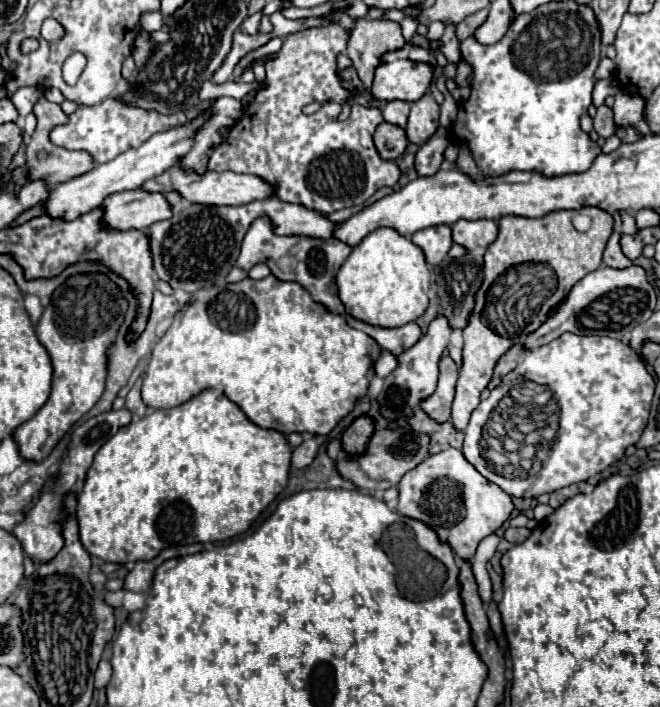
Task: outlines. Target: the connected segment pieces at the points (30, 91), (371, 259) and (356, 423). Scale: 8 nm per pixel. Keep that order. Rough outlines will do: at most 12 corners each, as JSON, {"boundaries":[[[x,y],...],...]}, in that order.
{"boundaries":[[[20,87],[10,101],[22,117],[32,111],[38,97],[36,87]],[[368,233],[336,283],[346,313],[400,327],[428,307],[424,251]],[[360,415],[342,435],[348,455],[364,451],[374,419]]]}

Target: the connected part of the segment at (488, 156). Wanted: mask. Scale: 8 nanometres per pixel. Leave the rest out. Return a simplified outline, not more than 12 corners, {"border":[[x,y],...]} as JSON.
{"border":[[550,1],[460,43],[484,177],[586,171],[600,25]]}

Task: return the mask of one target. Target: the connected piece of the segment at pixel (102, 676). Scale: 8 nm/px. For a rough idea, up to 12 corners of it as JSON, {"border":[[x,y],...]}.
{"border":[[100,663],[94,685],[102,689],[108,685],[112,667],[110,663]]}

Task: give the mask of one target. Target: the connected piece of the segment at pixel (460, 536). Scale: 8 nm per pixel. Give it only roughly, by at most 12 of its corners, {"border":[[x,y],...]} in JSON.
{"border":[[458,449],[402,477],[398,511],[462,559],[498,531],[512,497]]}

